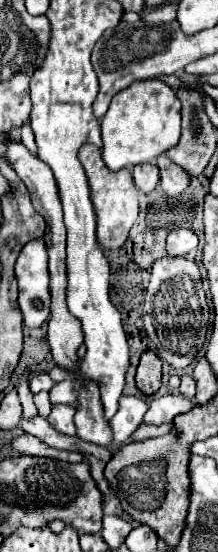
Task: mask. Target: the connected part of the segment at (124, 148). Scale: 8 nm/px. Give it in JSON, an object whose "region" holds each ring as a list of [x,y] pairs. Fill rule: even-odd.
{"region":[[[158,79],[136,81],[114,95],[108,113],[102,117],[102,159],[110,171],[154,163],[180,139],[180,101],[166,83]]]}

